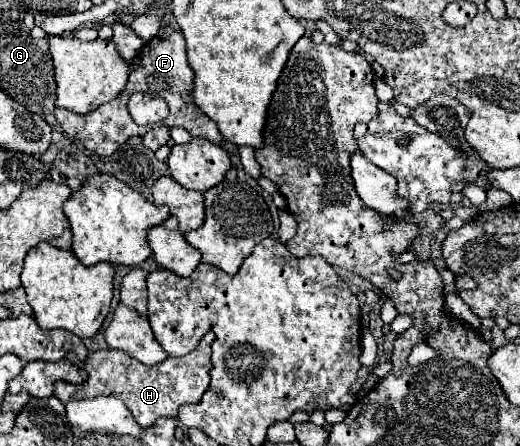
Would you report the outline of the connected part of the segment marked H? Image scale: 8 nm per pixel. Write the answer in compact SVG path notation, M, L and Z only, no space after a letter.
M208 332L202 342L198 344L196 350L186 354L184 358L166 358L162 364L156 366L144 366L130 358L122 350L98 350L92 356L84 360L84 370L88 372L88 382L80 386L72 386L68 382L54 384L54 396L62 400L64 404L68 400L84 400L84 398L94 398L94 396L114 396L122 398L128 410L132 412L134 420L142 426L148 428L154 424L154 420L162 416L174 418L178 414L178 408L182 404L196 404L202 394L210 386L210 346L214 342L214 334Z

